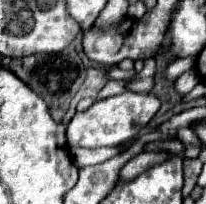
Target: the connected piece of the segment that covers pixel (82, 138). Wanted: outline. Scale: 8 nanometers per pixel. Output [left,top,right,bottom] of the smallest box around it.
[66,94,160,148]

